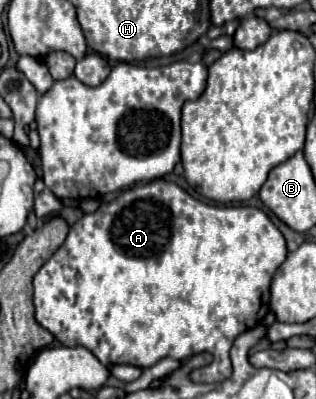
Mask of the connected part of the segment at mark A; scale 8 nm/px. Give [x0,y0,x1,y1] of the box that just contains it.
[34,179,286,379]

